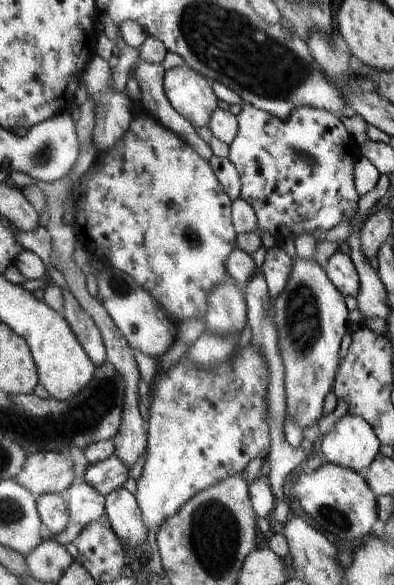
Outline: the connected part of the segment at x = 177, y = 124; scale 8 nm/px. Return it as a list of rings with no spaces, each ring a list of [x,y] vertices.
[[[139,60],[131,76],[139,83],[142,99],[140,105],[161,125],[176,133],[206,160],[213,157],[212,149],[195,132],[195,128],[172,108],[164,92],[164,73],[161,64],[150,64]]]

